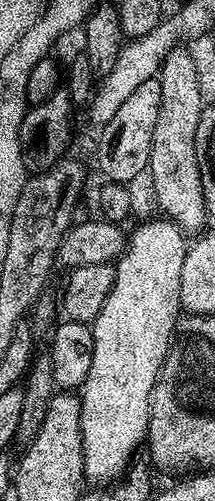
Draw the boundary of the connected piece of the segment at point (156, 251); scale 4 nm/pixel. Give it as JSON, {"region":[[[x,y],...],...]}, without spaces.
{"region":[[[159,217],[160,219],[152,219],[149,223],[144,223],[140,228],[137,229],[136,232],[129,234],[126,239],[126,246],[124,248],[124,252],[120,254],[119,259],[116,260],[114,266],[116,268],[116,276],[114,277],[114,285],[110,289],[110,293],[106,297],[106,305],[102,305],[102,313],[98,313],[98,317],[96,318],[95,323],[91,324],[92,328],[92,336],[94,337],[94,361],[90,361],[90,373],[86,377],[86,381],[82,384],[82,390],[79,392],[80,397],[80,417],[82,419],[82,453],[84,454],[84,477],[85,480],[92,481],[94,479],[95,484],[98,485],[106,485],[111,481],[117,480],[120,476],[123,476],[125,472],[127,472],[130,464],[133,462],[134,456],[132,454],[135,453],[136,450],[141,450],[142,444],[145,442],[147,433],[148,433],[148,414],[150,414],[150,397],[152,396],[152,390],[154,389],[154,385],[156,384],[156,378],[158,377],[158,373],[162,369],[162,365],[166,361],[166,353],[170,349],[170,345],[172,344],[172,340],[176,334],[176,324],[182,315],[182,308],[180,305],[180,286],[182,285],[182,261],[184,260],[184,252],[186,250],[186,235],[185,232],[181,231],[179,225],[172,222],[171,219],[167,217]]]}

